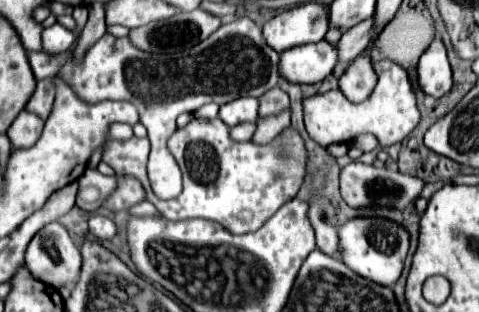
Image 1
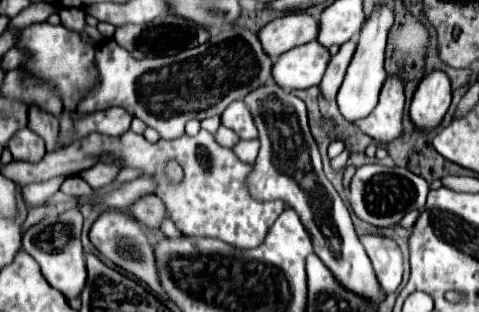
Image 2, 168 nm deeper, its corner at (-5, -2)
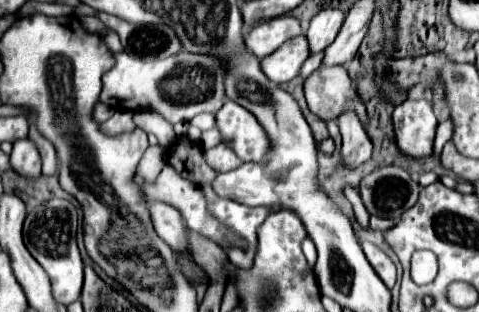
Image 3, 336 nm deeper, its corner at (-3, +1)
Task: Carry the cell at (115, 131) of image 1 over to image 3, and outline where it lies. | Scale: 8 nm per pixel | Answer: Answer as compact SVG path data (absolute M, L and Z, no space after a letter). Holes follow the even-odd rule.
M137 111L133 115L133 121L135 121L135 125L139 129L154 134L158 138L161 147L170 147L175 133L173 133L173 127L159 113L153 113L153 111Z

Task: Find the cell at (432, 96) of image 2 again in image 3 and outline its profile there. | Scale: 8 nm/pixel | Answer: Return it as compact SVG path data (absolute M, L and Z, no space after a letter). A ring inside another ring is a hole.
M403 101L393 111L393 127L395 141L403 155L415 155L423 159L423 155L431 155L433 137L437 119L429 101Z

